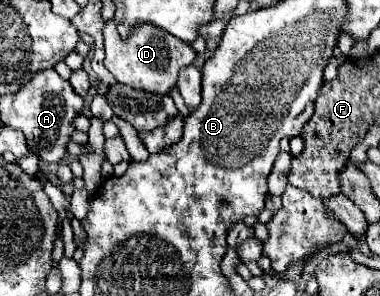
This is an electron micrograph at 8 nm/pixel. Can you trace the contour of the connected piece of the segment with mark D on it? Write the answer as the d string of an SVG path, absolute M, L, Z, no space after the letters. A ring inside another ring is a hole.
M107 20L103 26L103 36L105 36L105 66L107 70L115 76L117 82L127 84L137 90L147 90L153 94L167 94L171 86L175 86L179 70L193 64L195 60L195 50L191 44L175 38L173 34L167 34L165 30L159 30L157 26L137 26L131 30L127 40L123 40L117 32L117 26L113 20Z

